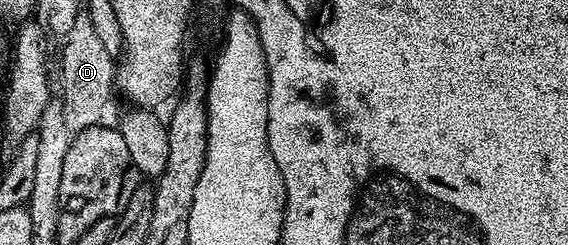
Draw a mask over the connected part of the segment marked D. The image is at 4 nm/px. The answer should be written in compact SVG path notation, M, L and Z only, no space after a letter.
M80 17L72 25L62 43L62 112L67 129L77 133L89 127L99 126L106 115L106 106L110 103L110 94L116 91L116 59L110 56L104 40L98 31Z

